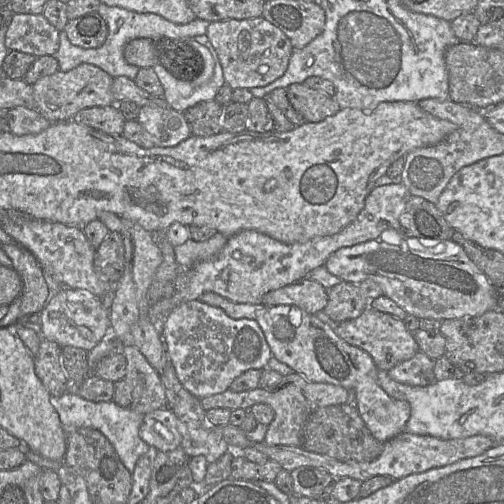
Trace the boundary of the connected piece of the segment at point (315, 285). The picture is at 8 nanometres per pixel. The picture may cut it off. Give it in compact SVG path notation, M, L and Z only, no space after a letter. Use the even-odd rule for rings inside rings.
M303 278L298 282L266 293L261 299L261 304L293 305L315 315L325 308L327 301L327 289L314 280Z

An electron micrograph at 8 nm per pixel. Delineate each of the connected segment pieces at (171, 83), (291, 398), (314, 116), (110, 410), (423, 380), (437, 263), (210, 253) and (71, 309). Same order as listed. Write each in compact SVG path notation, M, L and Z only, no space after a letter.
M204 34L193 39L210 51L215 62L214 74L207 84L194 86L189 81L176 80L172 76L167 78L166 70L161 64L157 63L153 67L164 89L163 98L172 109L181 113L198 102L214 100L219 88L225 84L222 66L208 37Z
M293 372L283 376L281 381L273 388L262 389L257 387L243 392L234 392L227 389L222 393L200 399L200 403L205 411L214 408L228 410L243 409L248 411L255 404L267 404L272 408L274 418L267 426L264 443L268 445L302 447L303 430L309 415L316 409L324 406L345 404L347 403L347 399L348 392L345 387L329 383L313 382Z
M294 83L285 89L290 104L306 122L320 122L340 110L334 97L309 88L303 83Z
M66 393L60 397L51 395L50 401L56 409L65 433L77 428L86 427L100 431L113 445L121 462L132 473L138 459L144 455L151 455L153 449L139 436L143 415L129 408L123 408L115 402L92 402L78 394Z
M421 351L391 368L388 375L395 381L412 386L428 386L437 381L434 360Z
M403 237L399 245L378 239L336 250L326 260L324 267L342 281L356 285L365 280L376 282L384 295L419 319L459 319L501 309L499 289L471 261L459 243L453 240L419 240L431 254L413 251Z
M217 232L205 241L188 239L185 243L175 246L175 258L182 269L190 268L194 264L215 258L225 243L227 237Z
M64 287L52 296L39 313L41 319L41 337L55 342L60 347L74 346L90 351L110 334L108 310L101 298L87 290Z

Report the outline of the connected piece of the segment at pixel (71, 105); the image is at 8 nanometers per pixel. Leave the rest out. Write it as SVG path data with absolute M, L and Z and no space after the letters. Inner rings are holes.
M80 64L67 71L57 71L44 76L32 84L36 111L51 123L73 120L80 110L91 107L111 106L115 102L112 94L114 77L91 64Z

